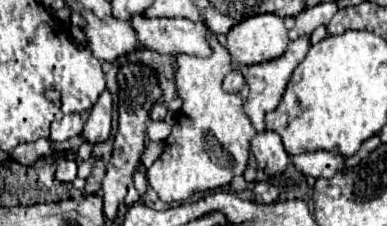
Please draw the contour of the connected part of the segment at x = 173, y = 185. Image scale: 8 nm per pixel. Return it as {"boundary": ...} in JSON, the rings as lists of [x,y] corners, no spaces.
{"boundary":[[[208,34],[212,54],[208,58],[176,54],[176,90],[182,108],[176,126],[164,142],[163,153],[146,170],[150,186],[166,204],[182,204],[196,192],[226,186],[232,176],[242,174],[250,154],[250,138],[256,134],[242,110],[242,98],[222,90],[224,76],[232,70],[232,58],[216,34]]]}

